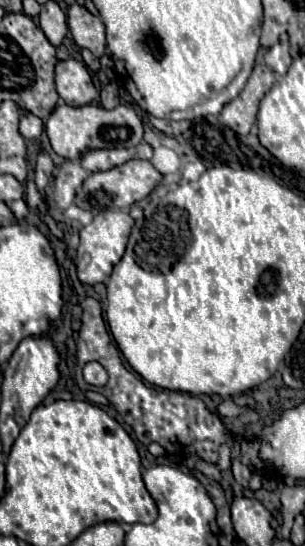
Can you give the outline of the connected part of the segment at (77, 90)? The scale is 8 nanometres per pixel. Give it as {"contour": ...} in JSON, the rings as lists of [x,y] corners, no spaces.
{"contour":[[[65,59],[55,65],[55,85],[59,97],[73,107],[91,103],[97,97],[97,89],[91,87],[93,81],[85,63],[75,59]]]}

